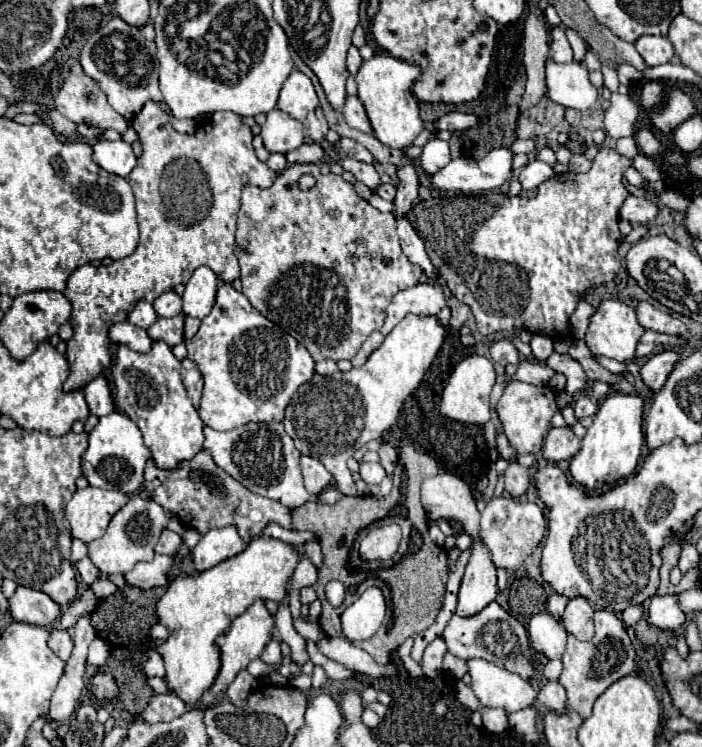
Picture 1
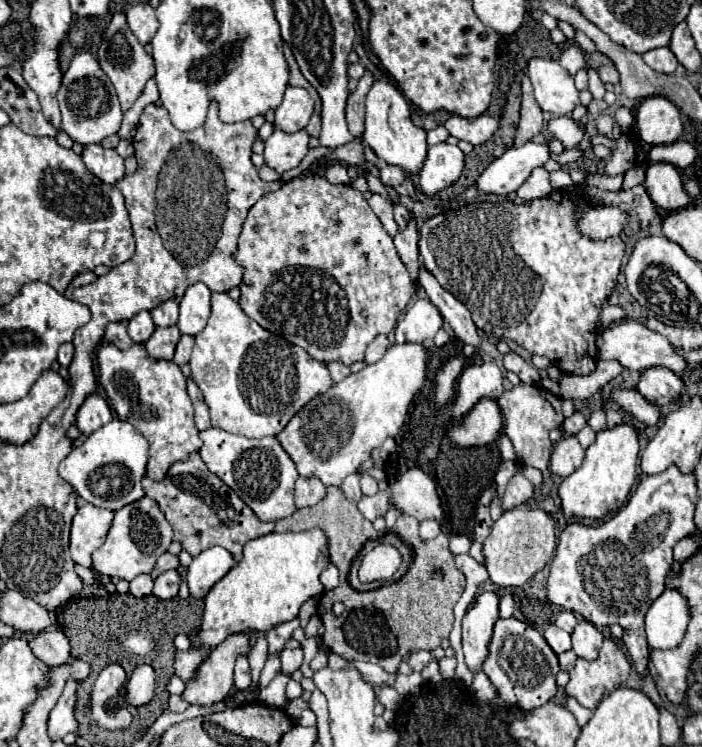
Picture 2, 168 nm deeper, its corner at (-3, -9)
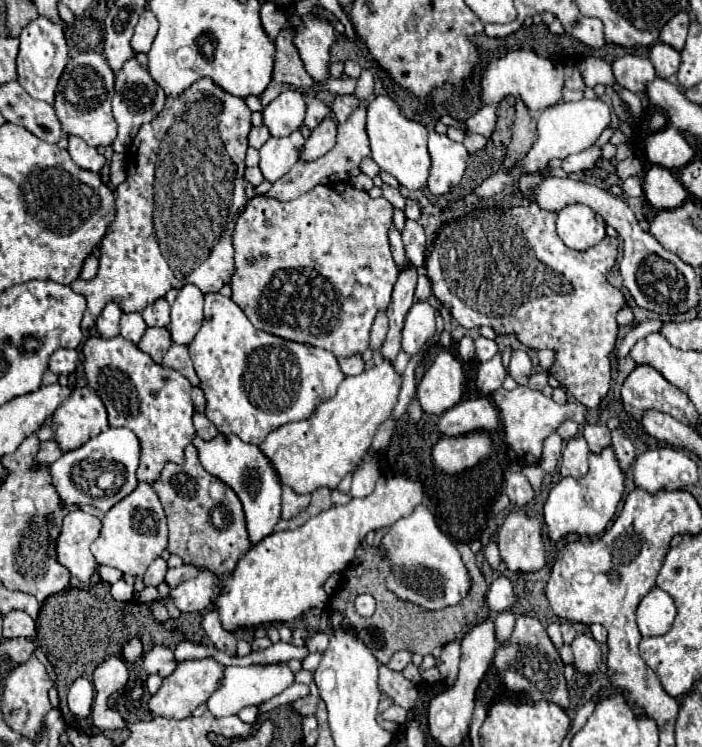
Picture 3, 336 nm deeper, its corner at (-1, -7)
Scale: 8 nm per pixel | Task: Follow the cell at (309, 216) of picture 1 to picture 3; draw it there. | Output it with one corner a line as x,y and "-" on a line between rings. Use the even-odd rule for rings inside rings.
335,182
335,184
327,184
327,186
319,184
313,190
301,194
299,198
289,200
289,202
279,202
279,200
269,200
265,196
257,196
247,204
245,212
237,218
237,224
233,230
235,272
231,276
231,290
233,290
231,300
245,312
245,316
251,320
251,324
257,330
263,330
267,334
273,334
273,336
279,336
285,340
293,340
293,342
301,342
301,344
325,348
325,350
333,352
337,358
365,352
365,348
369,346
371,322
375,320
375,314
379,310
387,310
393,286
395,286
397,276
399,276
399,270
395,270
395,262
393,262
393,256
389,250
387,232
391,226
393,226
393,206
383,196
369,198
369,194
365,190
357,190
355,186
351,186
347,182

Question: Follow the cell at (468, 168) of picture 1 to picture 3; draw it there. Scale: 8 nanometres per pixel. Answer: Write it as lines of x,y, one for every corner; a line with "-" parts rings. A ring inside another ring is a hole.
583,98
579,102
557,102
549,106
537,120
539,138
535,140
533,148
523,156
523,160
517,162
515,166
525,168
527,172
533,172
533,170
545,168
547,162
553,158
563,160
571,154
583,152
597,142
597,138
609,126
609,122
611,122
611,106
601,98
593,98
593,100

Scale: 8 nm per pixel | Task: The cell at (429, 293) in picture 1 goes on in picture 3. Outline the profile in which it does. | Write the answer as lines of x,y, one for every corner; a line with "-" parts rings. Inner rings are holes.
415,302
403,326
403,350
413,356
435,332
435,310
429,302

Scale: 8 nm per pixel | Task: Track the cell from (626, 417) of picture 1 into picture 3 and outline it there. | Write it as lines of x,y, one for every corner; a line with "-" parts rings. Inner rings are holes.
611,446
601,454
591,454
587,476
583,476
581,480
563,478
549,492
549,498
543,506
543,518
545,518
549,540
555,544
567,534
579,534
591,538
603,532
609,520
617,512
617,504
621,502
623,496
623,482
625,476
615,460
615,452

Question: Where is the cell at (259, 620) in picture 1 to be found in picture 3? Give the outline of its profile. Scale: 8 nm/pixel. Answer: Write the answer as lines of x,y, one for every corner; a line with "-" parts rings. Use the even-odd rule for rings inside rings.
211,658
205,660
191,660
191,662
181,662
177,664
177,668
163,680
161,688
157,694
153,694
147,702
147,708
153,716
163,716
163,718
187,718
193,714
193,710
207,702
207,698
211,696
211,690
215,690
215,686
219,686
219,670
223,670
223,666

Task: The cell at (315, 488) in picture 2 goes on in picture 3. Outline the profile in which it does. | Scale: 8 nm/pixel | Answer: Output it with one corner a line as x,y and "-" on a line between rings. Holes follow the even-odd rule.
285,486
281,494
281,520
291,520
299,512
303,512
309,500
311,500
309,494
295,494
293,490
287,490

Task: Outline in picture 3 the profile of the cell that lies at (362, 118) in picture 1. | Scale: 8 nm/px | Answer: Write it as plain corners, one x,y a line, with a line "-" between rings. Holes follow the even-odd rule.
335,96
335,100
331,102
331,112
335,116
337,122
345,122
347,114
351,114
351,110
355,110
355,106
359,106
361,100
353,98
353,96

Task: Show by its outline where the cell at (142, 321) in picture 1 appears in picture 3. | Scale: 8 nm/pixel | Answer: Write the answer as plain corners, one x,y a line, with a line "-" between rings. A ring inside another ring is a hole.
123,314
121,316
121,336
131,340
131,342
139,342
141,336
145,334
147,324
143,322
141,314

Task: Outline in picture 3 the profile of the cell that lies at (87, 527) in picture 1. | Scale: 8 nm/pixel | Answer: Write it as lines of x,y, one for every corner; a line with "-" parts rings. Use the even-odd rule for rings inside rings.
71,510
61,524
59,538
55,542
57,562
63,564
71,578
79,582
89,582
97,570
97,562
89,550
91,542
99,536
101,520
83,512

